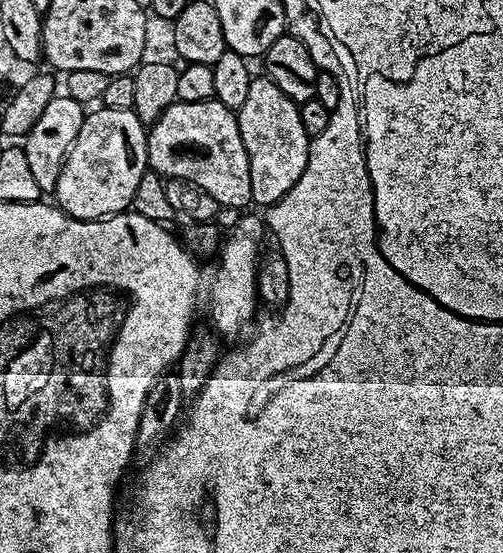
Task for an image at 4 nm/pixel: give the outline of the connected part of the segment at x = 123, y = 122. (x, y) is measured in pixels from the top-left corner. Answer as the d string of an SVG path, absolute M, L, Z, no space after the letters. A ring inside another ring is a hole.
M103 106L97 108L97 112L89 111L85 115L82 130L78 130L78 138L66 154L62 174L58 174L58 186L54 193L55 207L79 220L104 220L108 216L116 216L119 212L129 211L142 176L149 171L148 133L138 114L132 110L110 110Z

